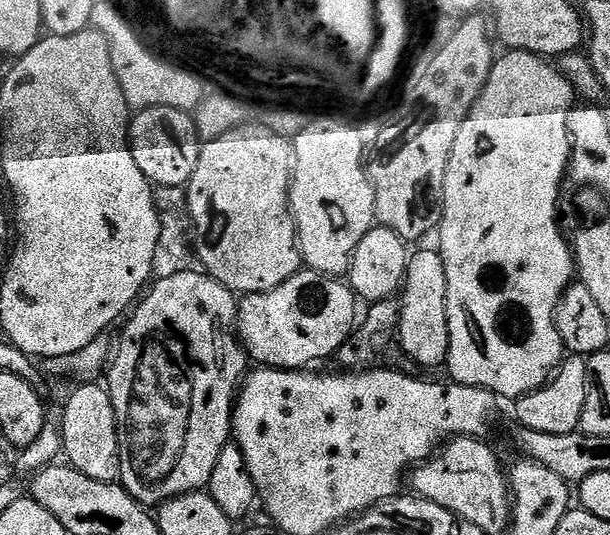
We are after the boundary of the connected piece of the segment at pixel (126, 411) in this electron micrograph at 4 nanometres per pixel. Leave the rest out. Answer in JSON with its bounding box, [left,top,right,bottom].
[105,272,249,508]

